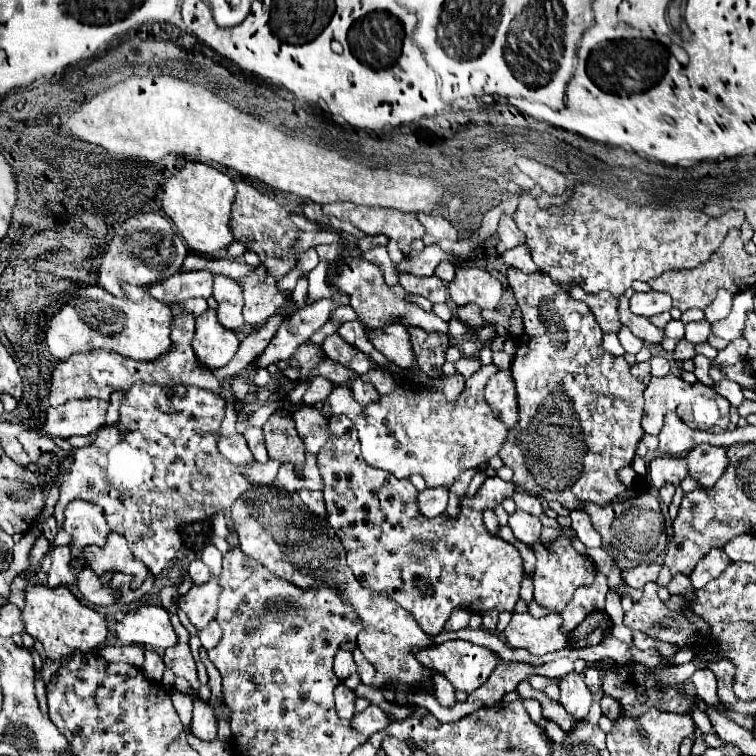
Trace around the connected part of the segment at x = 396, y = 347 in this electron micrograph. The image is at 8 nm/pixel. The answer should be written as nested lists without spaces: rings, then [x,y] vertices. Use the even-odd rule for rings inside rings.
[[[394,322],[394,324],[378,328],[378,330],[366,330],[366,338],[368,338],[368,342],[372,342],[372,346],[378,352],[382,352],[394,364],[398,364],[402,368],[412,368],[416,364],[416,356],[410,346],[408,332],[402,324]]]

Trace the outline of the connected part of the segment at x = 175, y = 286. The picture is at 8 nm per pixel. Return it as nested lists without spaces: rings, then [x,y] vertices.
[[[208,270],[178,272],[154,286],[148,292],[166,304],[184,302],[188,298],[208,298],[212,296],[212,274]]]

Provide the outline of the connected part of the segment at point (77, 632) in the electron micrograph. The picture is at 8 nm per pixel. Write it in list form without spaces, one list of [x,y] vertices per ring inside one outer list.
[[[30,584],[26,588],[26,608],[22,610],[22,620],[26,632],[44,644],[46,658],[50,660],[66,660],[74,650],[94,652],[104,646],[108,638],[108,624],[104,614],[88,608],[82,604],[68,586],[40,586],[40,584]]]

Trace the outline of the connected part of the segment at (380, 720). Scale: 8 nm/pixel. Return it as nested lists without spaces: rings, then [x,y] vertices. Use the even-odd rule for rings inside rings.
[[[372,704],[372,706],[368,706],[364,712],[354,714],[352,722],[354,722],[354,728],[356,728],[358,732],[370,736],[370,734],[376,734],[376,732],[384,730],[384,728],[390,724],[390,714]]]

